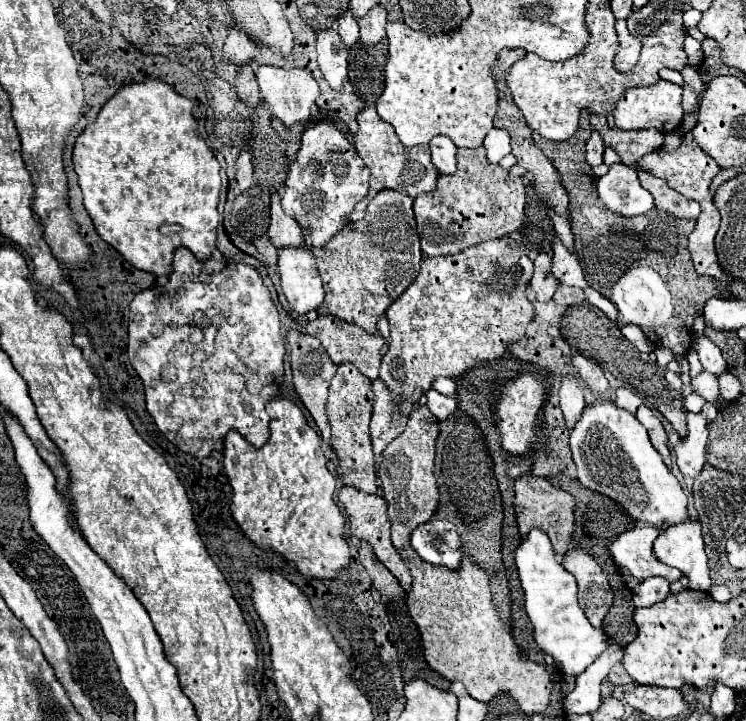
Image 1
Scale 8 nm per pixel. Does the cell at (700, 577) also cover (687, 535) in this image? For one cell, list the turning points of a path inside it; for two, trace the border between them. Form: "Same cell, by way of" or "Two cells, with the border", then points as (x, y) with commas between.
Same cell, by way of (695, 538)

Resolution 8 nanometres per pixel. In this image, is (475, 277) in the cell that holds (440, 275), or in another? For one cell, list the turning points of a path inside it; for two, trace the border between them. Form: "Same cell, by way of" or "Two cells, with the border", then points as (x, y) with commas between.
Same cell, by way of (445, 270), (458, 273)

